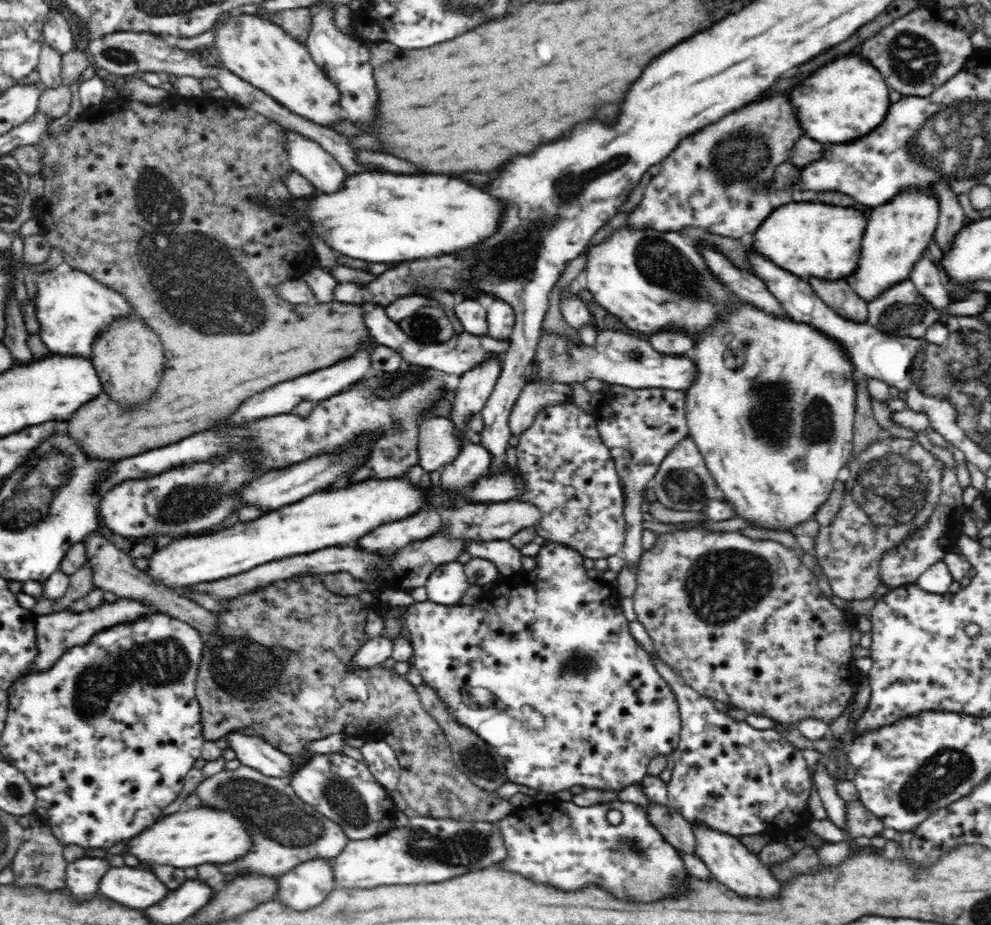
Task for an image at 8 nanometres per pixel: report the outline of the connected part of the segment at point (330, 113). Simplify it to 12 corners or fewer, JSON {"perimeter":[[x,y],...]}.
{"perimeter":[[271,19],[218,26],[222,64],[288,111],[331,128],[340,92]]}

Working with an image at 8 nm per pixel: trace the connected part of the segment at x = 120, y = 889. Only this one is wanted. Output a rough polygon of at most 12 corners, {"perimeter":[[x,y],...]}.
{"perimeter":[[110,868],[100,892],[130,908],[148,908],[168,888],[152,872]]}

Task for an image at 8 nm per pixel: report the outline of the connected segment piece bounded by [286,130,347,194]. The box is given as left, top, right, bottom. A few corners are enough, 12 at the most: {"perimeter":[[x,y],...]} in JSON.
{"perimeter":[[288,130],[290,164],[319,192],[344,188],[344,167]]}

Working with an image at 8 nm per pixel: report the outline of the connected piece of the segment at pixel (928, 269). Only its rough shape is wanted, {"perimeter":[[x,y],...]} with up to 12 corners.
{"perimeter":[[928,251],[908,280],[942,312],[953,303]]}

